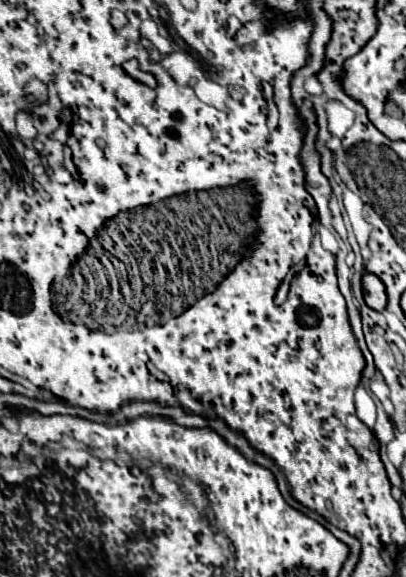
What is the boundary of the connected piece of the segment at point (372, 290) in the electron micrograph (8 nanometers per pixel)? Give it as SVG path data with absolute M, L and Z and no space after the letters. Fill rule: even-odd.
M365 274L361 278L363 284L363 296L365 296L365 304L377 312L383 312L387 306L387 298L385 298L385 286L383 282L375 276L375 274Z

